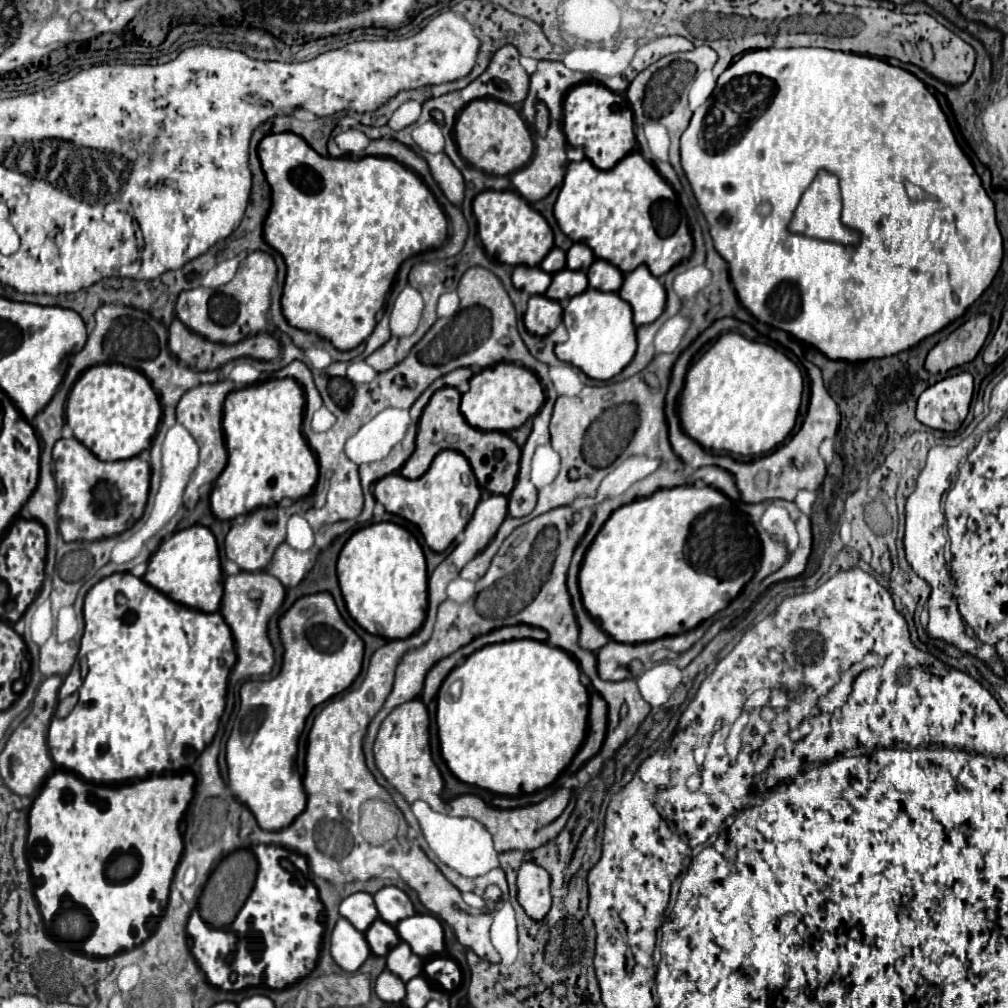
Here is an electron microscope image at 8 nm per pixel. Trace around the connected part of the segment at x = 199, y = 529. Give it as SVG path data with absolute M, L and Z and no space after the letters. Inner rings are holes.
M194 524L166 538L156 550L156 554L150 558L144 580L156 590L160 590L162 594L166 594L168 598L184 606L202 612L216 612L220 608L222 594L224 594L224 574L220 568L218 544L210 528Z

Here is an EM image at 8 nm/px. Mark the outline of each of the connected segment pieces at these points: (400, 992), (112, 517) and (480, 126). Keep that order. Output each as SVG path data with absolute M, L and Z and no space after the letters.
M384 970L374 986L376 994L380 1000L384 1000L386 1004L400 1004L406 996L406 984L400 982L400 978L396 978L396 974L392 974L390 970Z
M60 438L54 446L54 468L60 492L58 530L66 542L116 536L142 516L150 486L150 464L142 458L102 462L76 438Z
M490 98L472 100L458 116L454 132L460 156L478 170L484 170L488 174L496 176L512 174L520 170L524 164L528 164L534 152L530 130L526 128L526 122L520 118L520 114L510 104Z

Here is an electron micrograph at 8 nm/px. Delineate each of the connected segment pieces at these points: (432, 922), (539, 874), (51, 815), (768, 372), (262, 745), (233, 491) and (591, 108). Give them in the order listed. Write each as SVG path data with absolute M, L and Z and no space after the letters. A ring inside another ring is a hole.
M414 914L396 926L398 936L410 944L412 952L422 958L432 958L444 952L444 930L436 916Z
M524 862L518 870L518 902L534 920L542 920L550 910L550 874L534 862Z
M58 770L46 780L42 792L36 796L36 800L32 804L32 810L30 810L30 832L28 832L28 844L26 844L26 858L28 858L30 870L32 870L32 878L34 878L34 886L36 886L34 894L36 894L42 918L44 918L44 926L46 926L46 932L52 940L56 940L56 942L74 942L76 950L80 954L88 954L88 956L94 956L94 958L108 958L108 956L120 954L124 950L130 950L130 948L142 944L156 930L158 920L164 914L164 908L166 908L166 902L168 902L168 892L170 892L170 884L172 884L176 864L182 856L184 844L182 844L182 834L180 834L180 820L182 820L182 814L188 808L192 796L194 796L194 782L196 782L196 776L192 772L186 772L182 776L156 776L156 778L146 778L146 780L134 782L134 784L124 784L124 786L104 786L104 784L84 782L82 778L76 778L76 774L68 774L66 770ZM130 848L134 848L140 854L138 874L132 876L126 882L108 882L106 876L104 876L106 860L114 852L126 852Z
M726 332L688 370L680 394L680 422L684 432L708 450L728 450L734 454L770 452L792 432L802 402L802 390L802 370L786 354L774 346L748 340L738 332Z
M328 592L302 596L294 606L280 618L280 634L284 642L284 664L272 680L250 680L240 688L240 710L234 722L232 734L226 744L228 762L228 784L234 796L238 796L256 816L262 830L282 830L304 812L306 794L302 776L294 772L294 756L298 754L298 740L304 730L304 722L316 704L330 700L344 692L362 670L364 640L346 624L340 616L334 598Z
M294 378L268 380L228 394L222 418L228 464L210 496L216 518L232 520L254 508L274 506L284 498L300 500L312 492L318 480L318 462L302 434L304 402L304 390Z
M584 82L568 92L564 102L564 132L568 142L572 146L582 146L586 158L600 170L610 170L636 146L628 100L596 82Z

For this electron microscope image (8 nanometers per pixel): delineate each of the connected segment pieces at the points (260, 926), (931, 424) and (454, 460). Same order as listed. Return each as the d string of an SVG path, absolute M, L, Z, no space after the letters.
M258 844L252 848L258 858L258 878L252 894L242 906L236 920L228 930L214 930L202 922L200 914L194 910L188 920L188 936L192 940L192 954L198 966L204 970L208 982L220 990L242 990L246 986L268 986L268 988L286 988L306 978L318 960L320 942L324 924L320 924L320 914L324 904L320 902L318 890L310 878L308 860L302 854L296 854L282 846L264 846Z
M960 372L956 376L948 376L920 394L916 418L932 430L954 432L968 414L972 392L972 374Z
M442 450L430 464L428 472L416 480L408 480L398 472L380 478L374 486L374 498L384 504L386 512L398 514L416 524L432 550L444 552L470 522L480 500L480 488L464 454L456 450Z

